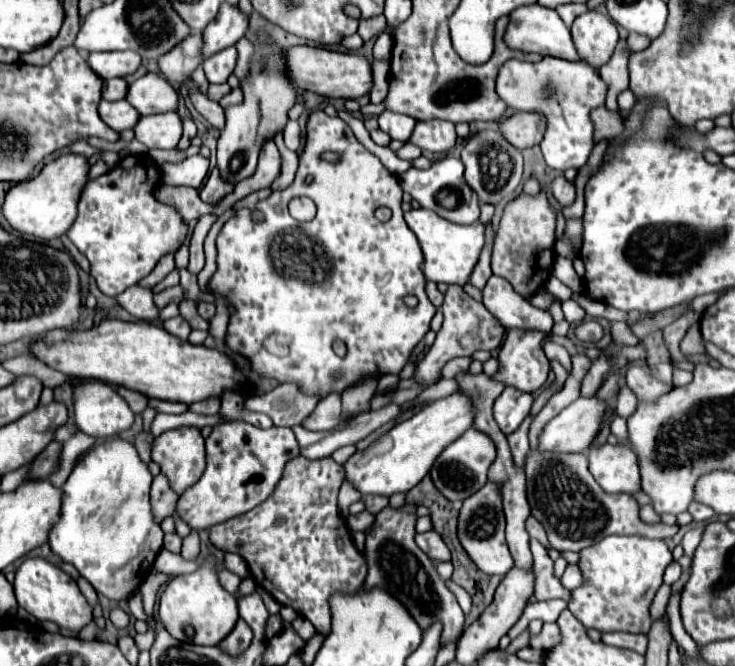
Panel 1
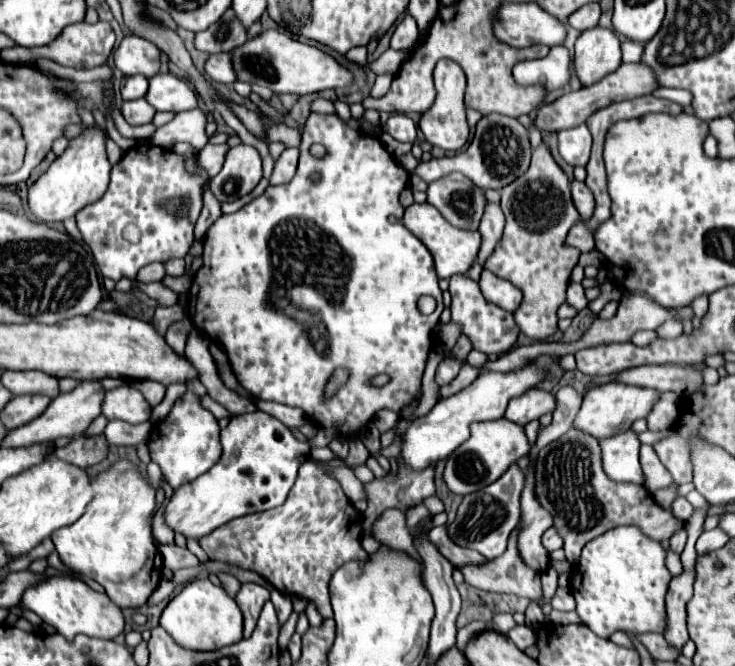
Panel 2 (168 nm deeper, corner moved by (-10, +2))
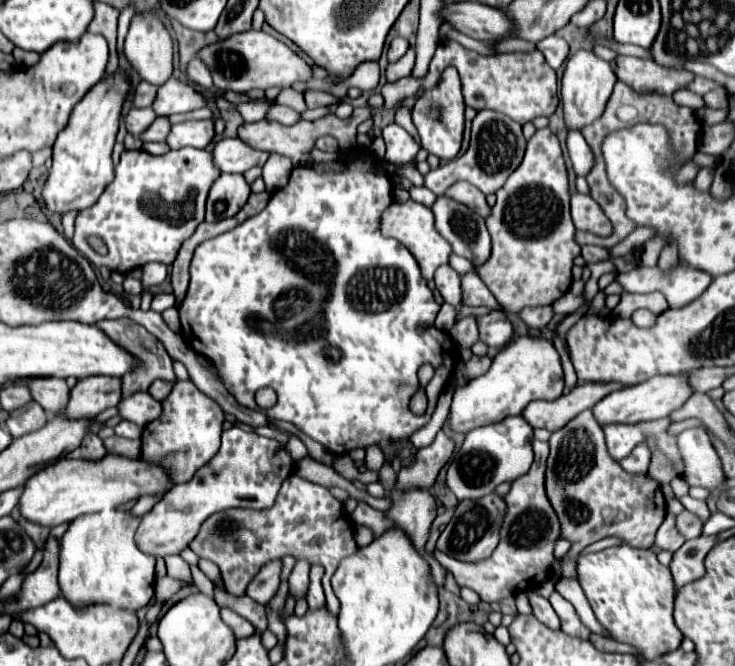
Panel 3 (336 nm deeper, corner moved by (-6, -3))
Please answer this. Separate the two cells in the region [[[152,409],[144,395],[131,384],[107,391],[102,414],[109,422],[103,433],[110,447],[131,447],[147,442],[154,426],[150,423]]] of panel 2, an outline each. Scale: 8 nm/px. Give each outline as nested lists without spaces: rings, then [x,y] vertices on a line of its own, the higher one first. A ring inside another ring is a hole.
[[[126,384],[107,391],[102,414],[108,420],[122,420],[131,425],[138,425],[150,422],[152,409],[138,389]]]
[[[109,420],[107,424],[103,433],[112,448],[114,445],[117,445],[115,448],[131,447],[147,442],[154,426],[150,422],[131,425],[122,420]]]

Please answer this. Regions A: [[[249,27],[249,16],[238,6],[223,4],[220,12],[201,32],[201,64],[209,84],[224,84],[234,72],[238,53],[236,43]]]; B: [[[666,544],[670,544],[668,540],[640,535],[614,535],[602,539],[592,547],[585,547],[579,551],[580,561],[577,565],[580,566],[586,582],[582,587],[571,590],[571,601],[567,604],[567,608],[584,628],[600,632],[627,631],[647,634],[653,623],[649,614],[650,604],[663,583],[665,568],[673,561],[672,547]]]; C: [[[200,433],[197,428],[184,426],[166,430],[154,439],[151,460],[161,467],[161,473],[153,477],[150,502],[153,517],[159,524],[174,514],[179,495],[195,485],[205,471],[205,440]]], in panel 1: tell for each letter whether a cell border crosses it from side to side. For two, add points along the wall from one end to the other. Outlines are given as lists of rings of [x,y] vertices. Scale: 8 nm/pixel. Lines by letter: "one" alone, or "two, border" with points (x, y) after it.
A: two, border (234, 46), (227, 46), (212, 54), (202, 64)
B: one
C: two, border (161, 472), (169, 483), (179, 494)

